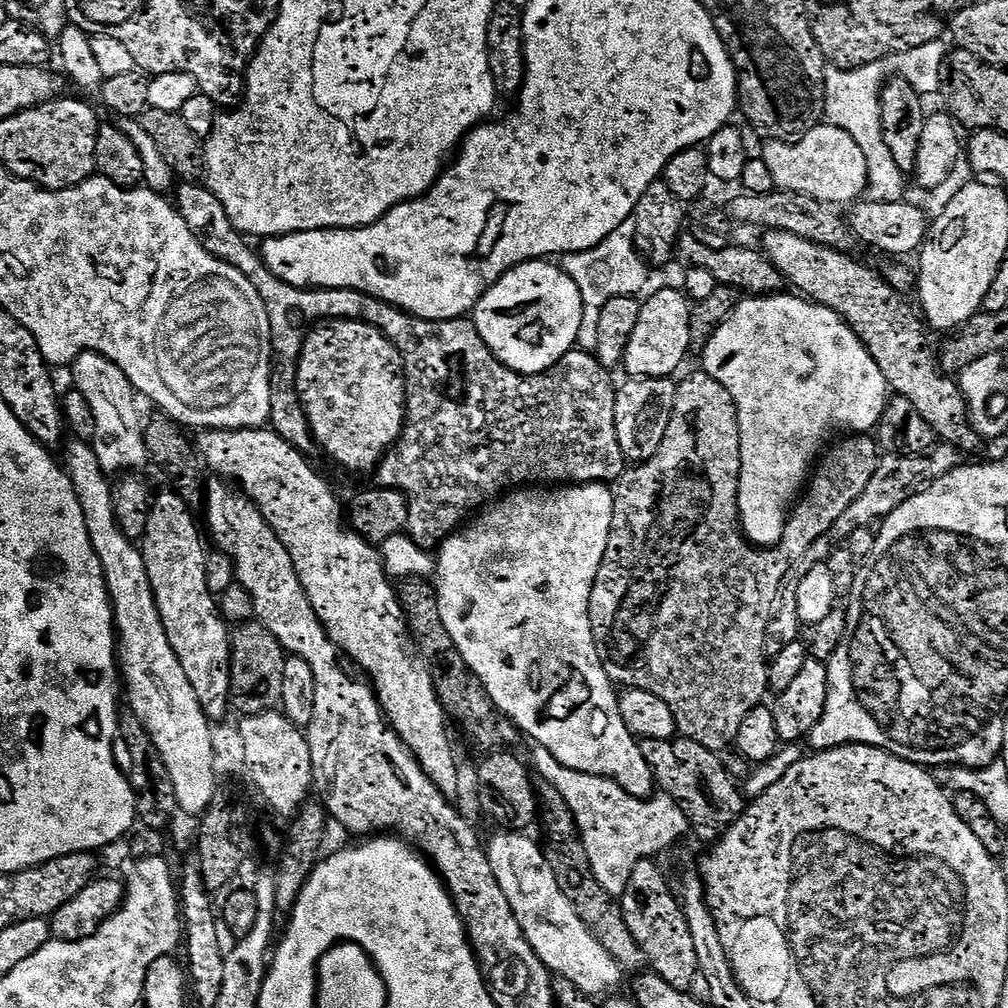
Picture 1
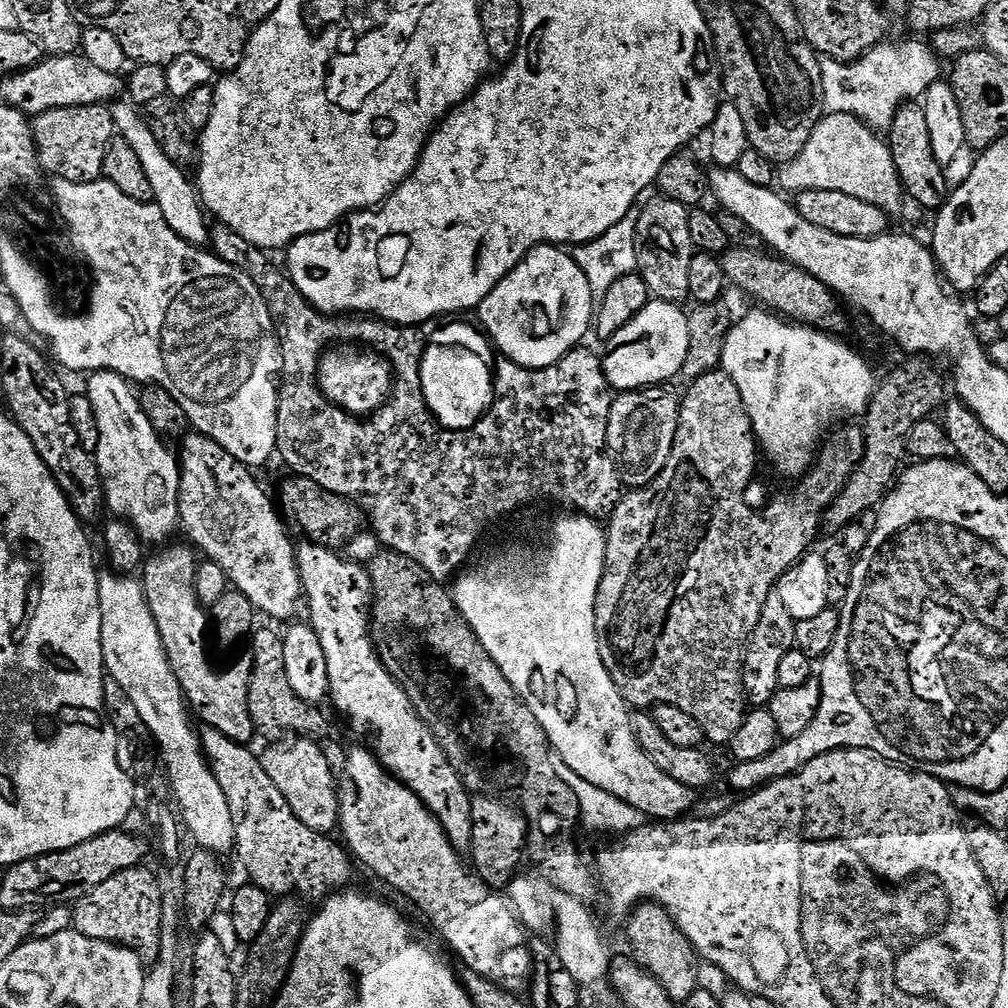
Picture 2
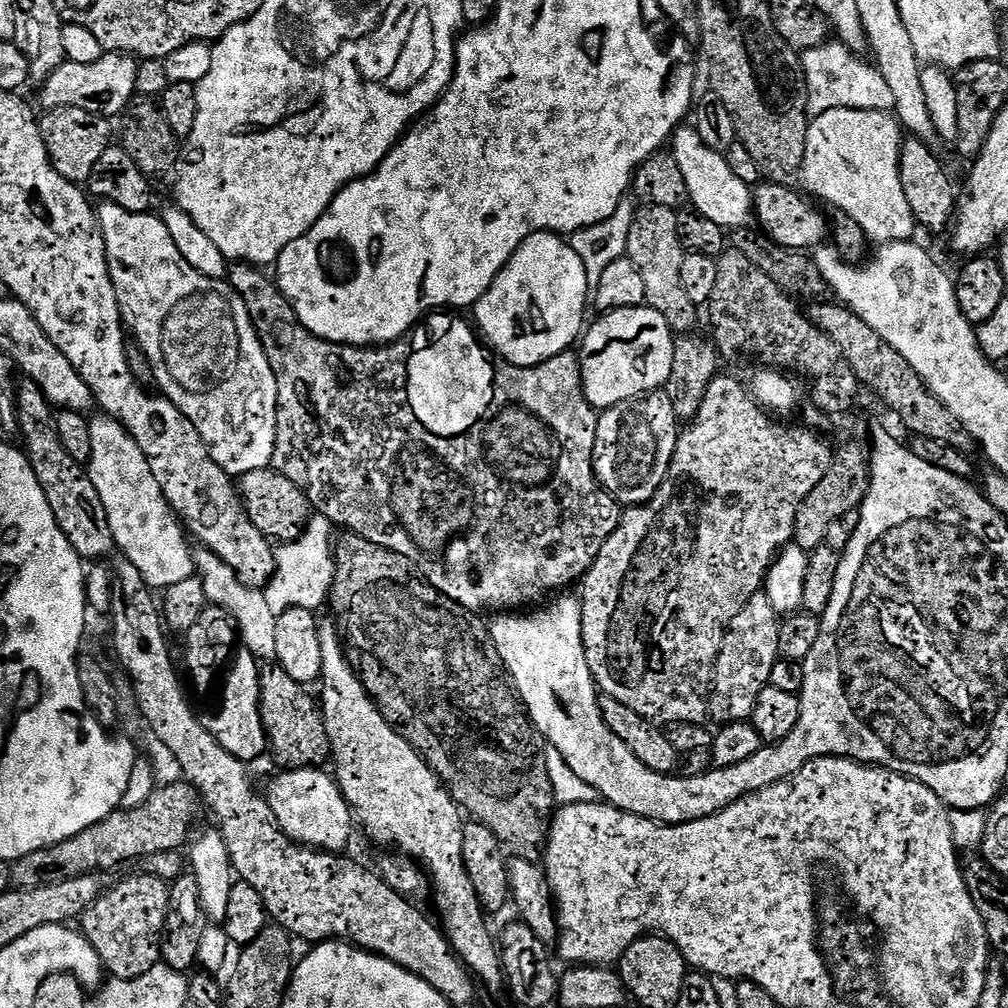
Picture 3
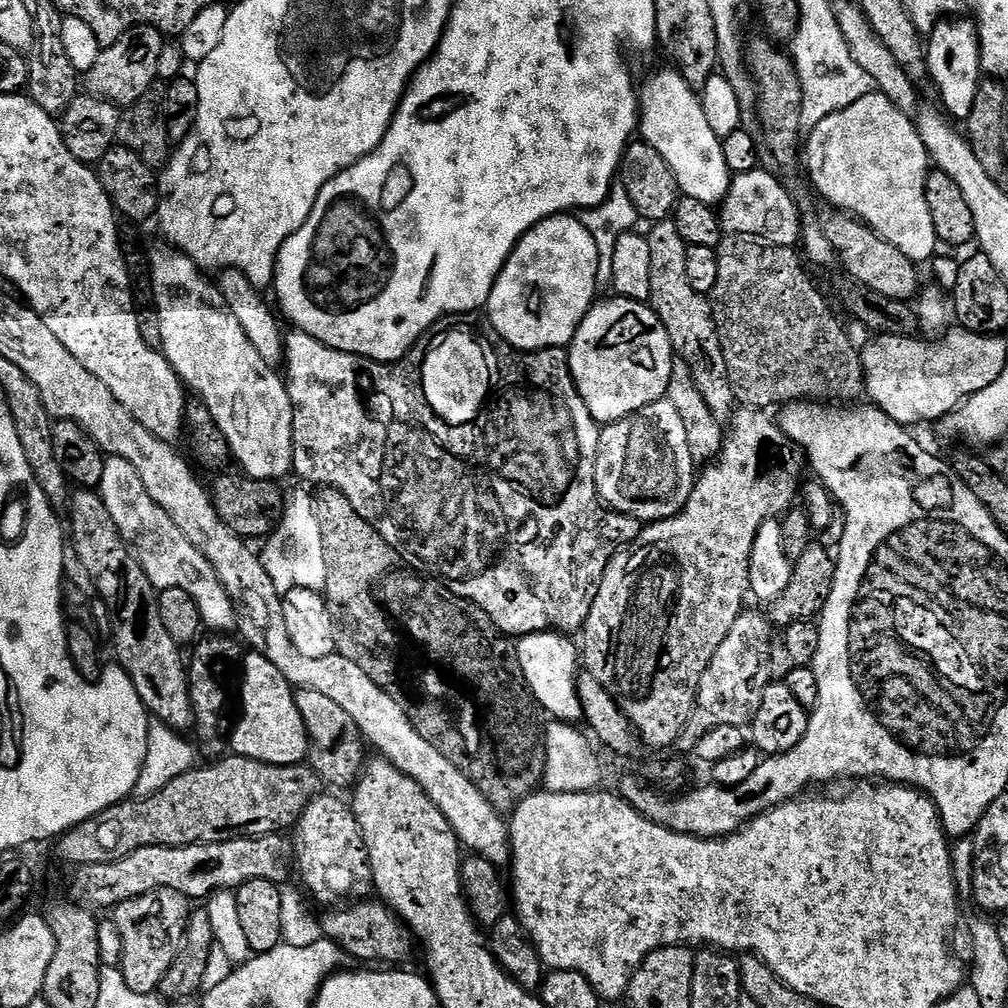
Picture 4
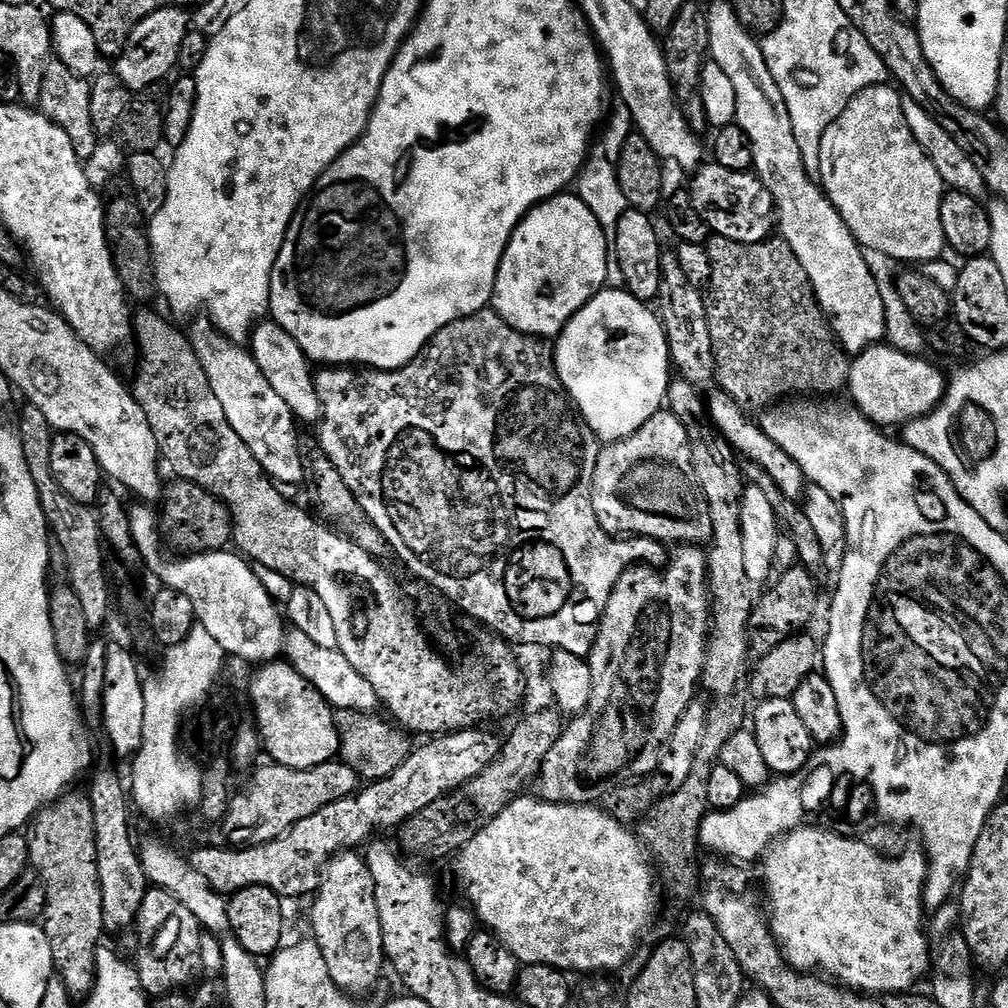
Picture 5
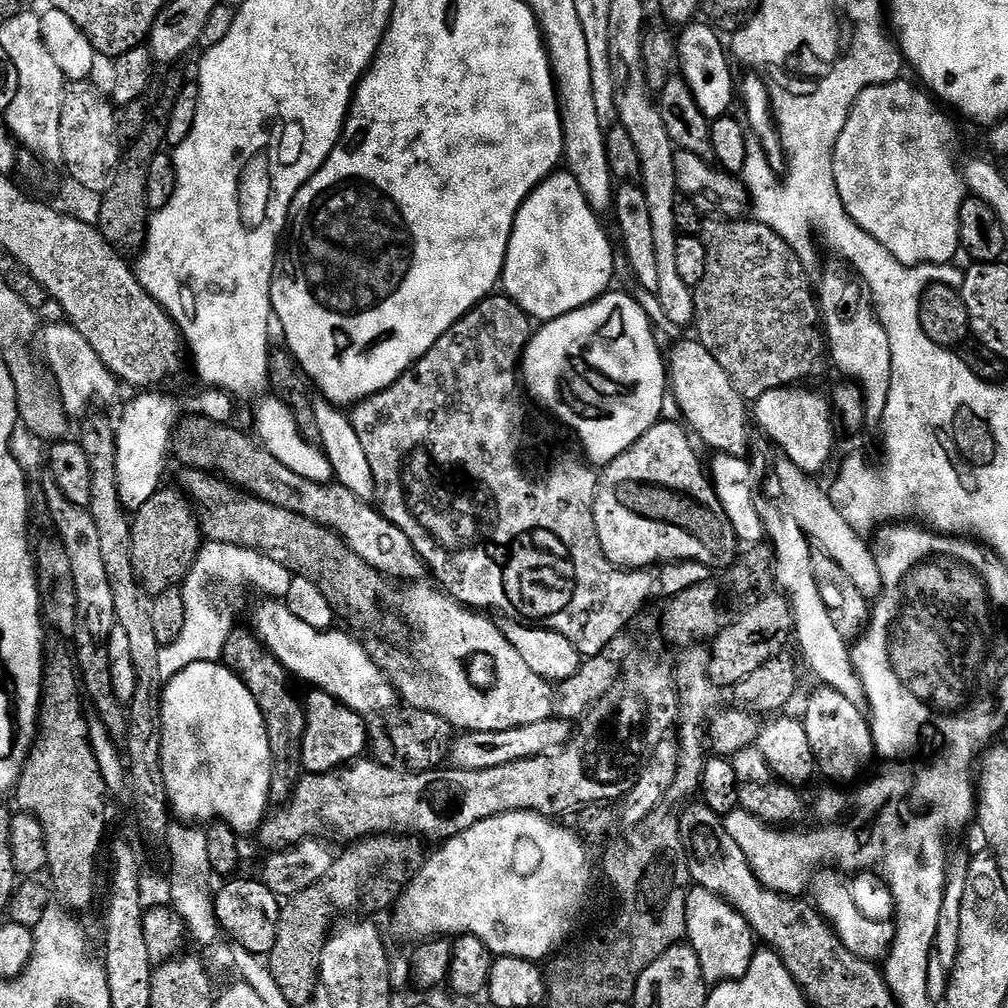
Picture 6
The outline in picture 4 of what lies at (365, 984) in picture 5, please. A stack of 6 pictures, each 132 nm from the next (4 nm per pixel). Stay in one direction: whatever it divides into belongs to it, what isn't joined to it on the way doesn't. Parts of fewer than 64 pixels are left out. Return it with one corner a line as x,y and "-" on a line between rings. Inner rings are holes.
327,794
317,796
301,814
295,832
294,860
298,868
300,864
300,876
305,884
303,887
313,901
321,900
328,904
324,906
332,906
337,902
352,902
367,897
373,891
371,866
362,830
345,801
343,804
338,797

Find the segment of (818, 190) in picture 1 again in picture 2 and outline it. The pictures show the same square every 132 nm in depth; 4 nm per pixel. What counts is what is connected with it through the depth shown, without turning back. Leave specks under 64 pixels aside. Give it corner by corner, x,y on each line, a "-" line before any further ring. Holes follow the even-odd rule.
831,113
825,117
825,120
824,117
817,119
816,128
810,134
802,154
779,169
779,187
789,188
792,194
818,190
841,192
873,204
883,212
899,213
902,183
894,166
891,148
858,117
848,113

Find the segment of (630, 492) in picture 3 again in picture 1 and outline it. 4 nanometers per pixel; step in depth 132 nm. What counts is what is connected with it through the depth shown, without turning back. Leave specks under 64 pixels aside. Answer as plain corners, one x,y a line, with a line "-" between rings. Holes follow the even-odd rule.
636,378
614,396
612,412
616,415
616,437
622,446
625,461
643,462
658,454
666,434
668,415
672,413
672,399
676,384
668,378

